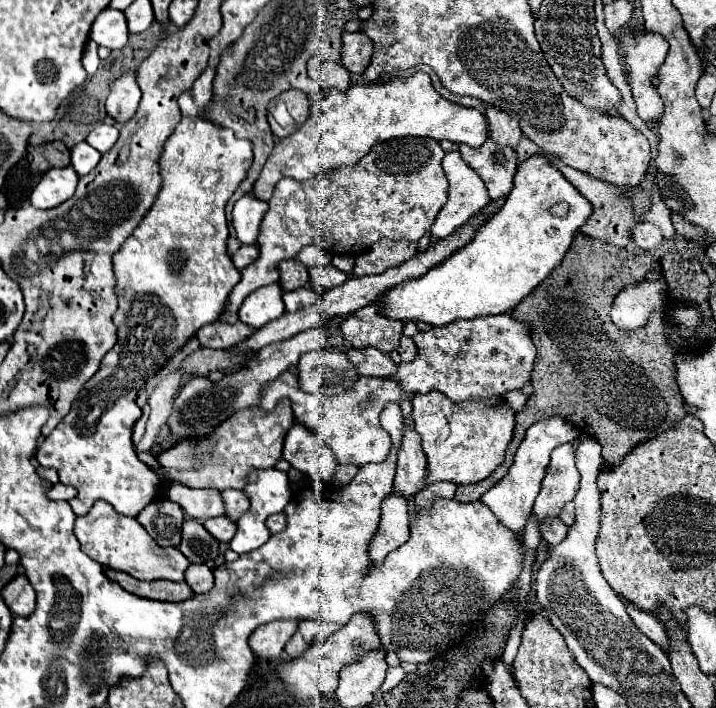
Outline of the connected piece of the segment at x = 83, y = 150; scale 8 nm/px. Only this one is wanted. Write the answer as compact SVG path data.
M78 143L72 149L72 167L78 175L88 175L100 161L100 153L96 153L96 149L92 149L88 143Z

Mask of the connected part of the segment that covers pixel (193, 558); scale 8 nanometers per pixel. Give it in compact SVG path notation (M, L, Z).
M188 519L182 525L182 543L178 547L190 563L216 565L220 557L220 541L216 541L200 521Z

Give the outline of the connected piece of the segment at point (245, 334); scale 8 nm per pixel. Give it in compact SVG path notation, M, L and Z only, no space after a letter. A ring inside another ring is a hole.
M234 321L234 323L210 323L204 325L196 337L200 339L202 347L216 347L216 349L230 349L242 341L246 341L256 329L244 325L242 321Z

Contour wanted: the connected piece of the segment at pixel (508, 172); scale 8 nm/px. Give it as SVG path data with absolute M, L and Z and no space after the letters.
M488 137L478 149L460 145L460 155L486 183L492 201L502 201L512 191L512 179L518 169L516 151L512 147L502 147Z

